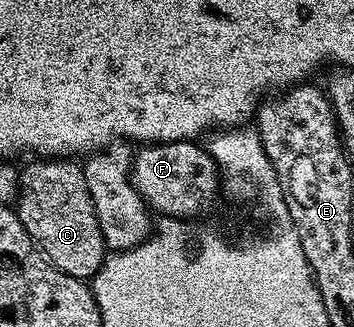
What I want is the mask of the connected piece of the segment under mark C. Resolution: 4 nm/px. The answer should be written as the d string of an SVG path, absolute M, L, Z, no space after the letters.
M67 157L32 160L27 168L19 171L17 214L21 225L25 225L35 246L54 267L78 279L90 280L101 269L109 248L103 240L101 225L97 225L93 197L89 197L82 166Z

